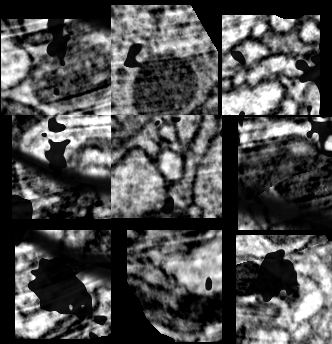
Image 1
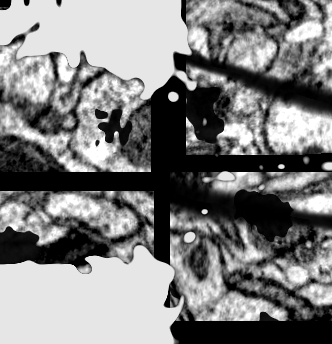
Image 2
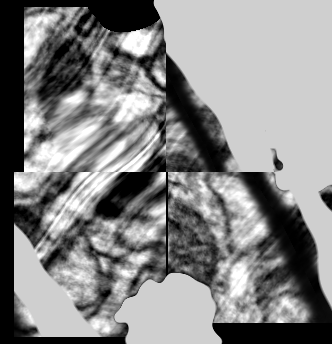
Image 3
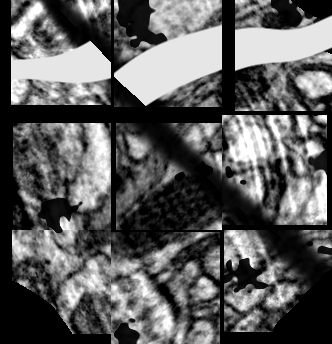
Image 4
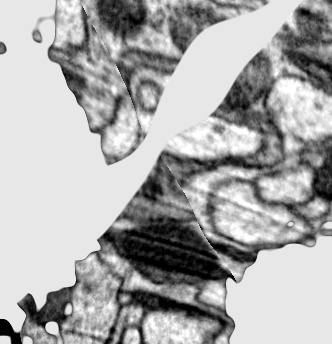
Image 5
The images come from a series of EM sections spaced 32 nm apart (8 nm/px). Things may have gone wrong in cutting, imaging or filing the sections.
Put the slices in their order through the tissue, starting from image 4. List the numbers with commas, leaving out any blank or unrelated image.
4, 3, 5, 2, 1

